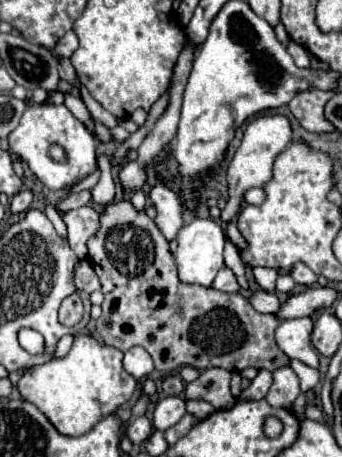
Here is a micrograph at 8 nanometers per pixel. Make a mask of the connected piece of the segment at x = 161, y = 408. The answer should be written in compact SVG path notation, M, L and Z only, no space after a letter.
M164 397L156 403L156 409L154 409L154 427L160 429L160 431L166 431L168 427L176 425L186 413L186 405L184 405L184 399L180 397Z

